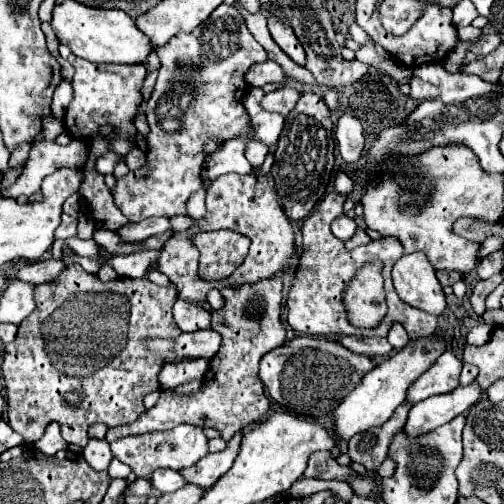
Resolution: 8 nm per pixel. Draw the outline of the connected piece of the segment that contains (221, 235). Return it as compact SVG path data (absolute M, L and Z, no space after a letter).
M234 230L200 232L192 236L192 242L200 252L198 274L204 280L228 278L244 262L250 248L250 238Z

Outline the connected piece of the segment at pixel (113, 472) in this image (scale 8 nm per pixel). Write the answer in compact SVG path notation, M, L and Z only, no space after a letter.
M114 458L110 462L110 466L108 466L108 474L112 478L126 478L130 474L130 470L128 470L128 466L124 466L124 462L120 462L118 458Z

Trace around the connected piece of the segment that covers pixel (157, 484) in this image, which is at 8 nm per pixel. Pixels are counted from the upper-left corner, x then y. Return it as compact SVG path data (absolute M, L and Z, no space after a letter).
M160 468L152 474L152 486L160 492L174 492L174 490L182 488L184 484L186 484L186 480L176 470Z

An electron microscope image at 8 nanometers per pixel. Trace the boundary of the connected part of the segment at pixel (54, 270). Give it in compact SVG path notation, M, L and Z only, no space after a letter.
M44 258L44 260L36 260L36 262L20 268L16 278L38 286L38 284L44 284L44 282L54 282L62 274L64 268L66 268L64 262L54 260L54 258Z

